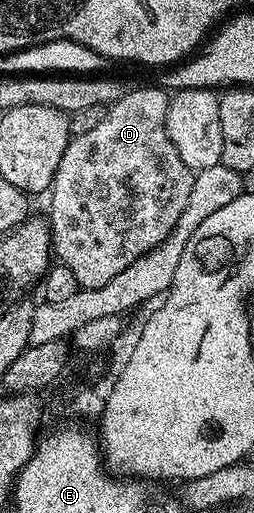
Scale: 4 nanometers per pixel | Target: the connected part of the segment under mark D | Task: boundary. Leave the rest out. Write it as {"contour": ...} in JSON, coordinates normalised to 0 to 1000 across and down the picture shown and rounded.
{"contour":[[[646,170],[524,172],[480,177],[449,203],[425,205],[406,238],[343,261],[276,271],[232,331],[217,331],[209,363],[189,376],[193,456],[209,464],[205,497],[280,534],[295,534],[307,561],[421,558],[453,534],[500,526],[563,495],[579,495],[705,433],[720,402],[752,378],[764,337],[705,308],[705,296],[650,251],[650,224],[669,181]]]}

